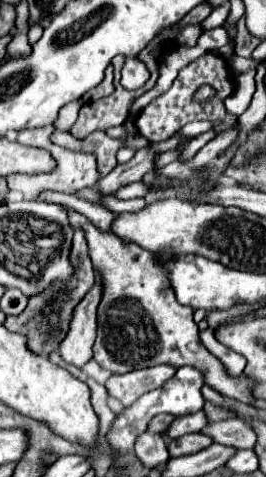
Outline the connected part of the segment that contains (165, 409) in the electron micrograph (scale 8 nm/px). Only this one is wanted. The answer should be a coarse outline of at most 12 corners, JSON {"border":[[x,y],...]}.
{"border":[[179,367],[123,409],[109,433],[117,455],[133,449],[151,417],[195,413],[205,375]]}

